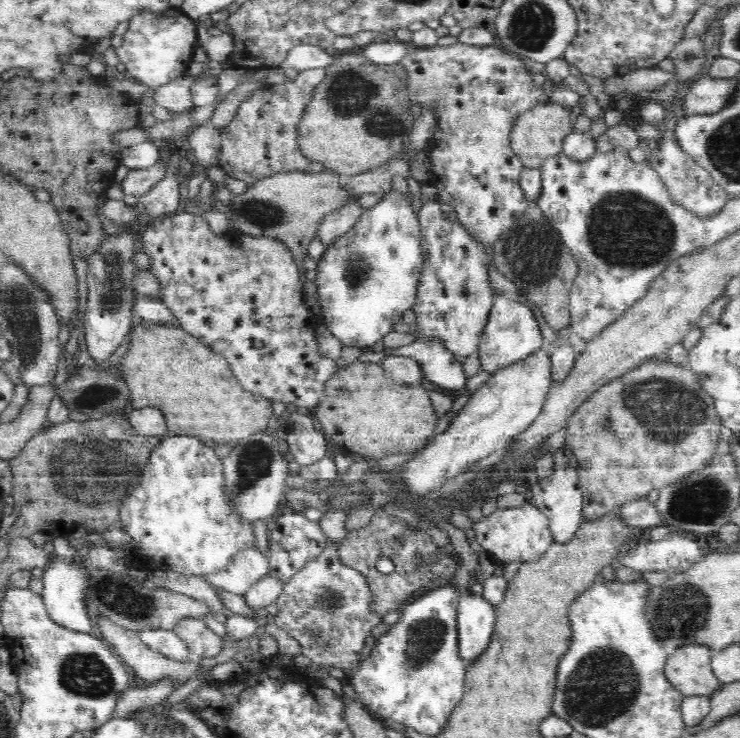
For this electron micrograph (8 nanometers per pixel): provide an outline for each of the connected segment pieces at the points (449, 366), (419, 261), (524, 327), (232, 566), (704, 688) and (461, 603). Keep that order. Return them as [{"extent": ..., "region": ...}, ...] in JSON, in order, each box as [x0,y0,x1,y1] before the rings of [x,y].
[{"extent":[383,338,468,390],"region":[[[418,338],[411,344],[397,348],[383,348],[388,355],[402,355],[412,358],[420,365],[423,378],[446,388],[460,390],[465,388],[468,377],[464,374],[463,365],[454,359],[450,352],[439,340]]]},{"extent":[315,191,424,349],"region":[[[387,191],[383,193],[383,197],[369,209],[364,210],[356,224],[342,236],[339,236],[330,247],[327,248],[326,253],[318,260],[315,283],[317,286],[318,300],[320,302],[321,313],[324,316],[325,325],[330,329],[330,332],[341,340],[341,343],[346,346],[357,346],[362,349],[364,347],[372,346],[378,340],[382,340],[388,332],[394,330],[394,324],[401,321],[406,310],[412,310],[413,304],[416,300],[419,278],[424,266],[423,263],[424,252],[421,245],[421,232],[419,229],[419,218],[412,209],[412,196],[406,197],[403,193],[397,191]]]},{"extent":[477,298,545,374],"region":[[[494,298],[494,306],[492,305],[490,318],[482,331],[477,351],[481,368],[491,374],[502,367],[508,367],[512,363],[526,359],[545,343],[540,327],[538,327],[536,310],[530,304],[520,298],[518,302]]]},{"extent":[203,544,269,596],"region":[[[254,544],[238,551],[220,571],[203,577],[212,587],[244,596],[268,572],[269,557]]]},{"extent":[665,644,722,696],"region":[[[688,644],[669,655],[665,677],[684,696],[711,696],[722,687],[711,669],[711,653],[706,645]]]},{"extent":[457,589,495,667],"region":[[[460,589],[457,608],[458,648],[466,667],[486,652],[495,628],[495,607],[484,596]]]}]

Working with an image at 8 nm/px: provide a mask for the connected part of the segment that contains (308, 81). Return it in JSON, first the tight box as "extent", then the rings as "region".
{"extent":[217,68,325,186],"region":[[[313,68],[300,71],[295,80],[287,79],[284,84],[264,86],[256,89],[239,107],[235,118],[220,130],[221,149],[217,165],[223,168],[229,176],[236,180],[244,180],[249,186],[256,181],[290,171],[306,171],[319,173],[325,168],[322,163],[312,161],[304,156],[299,149],[297,126],[302,120],[304,110],[308,108],[314,89],[325,77],[324,68]]]}

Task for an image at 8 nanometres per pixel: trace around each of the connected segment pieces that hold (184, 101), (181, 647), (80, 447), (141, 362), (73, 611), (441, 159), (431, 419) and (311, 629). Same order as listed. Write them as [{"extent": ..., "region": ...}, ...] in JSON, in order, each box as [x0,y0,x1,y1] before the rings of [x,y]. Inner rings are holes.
[{"extent":[152,72,196,114],"region":[[[186,72],[181,77],[159,86],[152,93],[154,102],[175,114],[193,110],[194,104],[190,86],[194,84],[194,80],[196,80],[196,77]]]},{"extent":[138,629,193,662],"region":[[[148,629],[138,631],[138,635],[146,643],[146,646],[166,658],[178,662],[193,660],[192,654],[188,651],[188,645],[172,629]]]},{"extent":[7,412,162,537],"region":[[[113,412],[112,414],[104,414],[102,418],[99,419],[87,419],[85,421],[66,421],[55,425],[50,425],[47,428],[43,428],[34,438],[30,438],[25,448],[18,454],[15,458],[9,460],[9,468],[13,473],[13,492],[14,505],[20,509],[20,514],[18,515],[15,524],[10,528],[7,536],[13,537],[29,537],[30,535],[37,533],[39,531],[46,530],[46,533],[50,533],[53,536],[67,536],[76,531],[79,526],[86,527],[89,532],[104,533],[109,529],[120,528],[120,510],[122,507],[122,501],[131,496],[134,492],[136,486],[138,486],[141,478],[143,469],[149,462],[151,452],[154,451],[159,445],[162,437],[159,436],[144,436],[138,434],[126,418],[126,413],[124,412]]]},{"extent":[120,324,274,446],"region":[[[148,324],[138,325],[128,335],[125,345],[127,349],[120,362],[120,369],[122,369],[120,373],[130,388],[129,409],[141,409],[144,406],[160,408],[168,422],[168,435],[210,438],[218,445],[234,446],[239,440],[266,430],[266,424],[274,414],[272,401],[243,389],[234,377],[226,358],[214,353],[208,345],[186,333],[182,327],[168,324],[160,324],[156,327]]]},{"extent":[41,555,94,632],"region":[[[53,555],[48,560],[48,565],[44,568],[41,578],[44,583],[41,598],[47,608],[49,617],[64,628],[76,632],[92,632],[94,626],[92,626],[84,603],[85,591],[88,590],[86,569],[82,565],[78,567],[73,562],[65,562],[63,557]]]},{"extent":[399,44,544,246],"region":[[[452,44],[452,46],[430,46],[430,47],[414,47],[411,53],[408,53],[405,57],[401,58],[399,62],[403,68],[406,69],[408,75],[407,89],[409,92],[409,99],[412,103],[417,103],[422,107],[424,111],[430,111],[436,109],[438,111],[437,129],[432,135],[429,151],[429,163],[427,169],[432,172],[433,179],[431,182],[437,188],[438,200],[446,204],[450,204],[454,207],[457,214],[457,220],[466,227],[466,231],[474,237],[474,239],[486,243],[489,246],[493,246],[497,240],[505,231],[509,231],[514,227],[514,224],[522,218],[524,212],[531,201],[526,198],[522,187],[520,187],[520,175],[524,168],[524,163],[520,160],[520,157],[514,153],[510,148],[510,132],[513,129],[514,122],[517,121],[518,116],[521,116],[524,112],[528,112],[535,108],[539,103],[540,95],[544,93],[542,86],[534,85],[534,80],[530,71],[526,69],[523,59],[518,55],[507,52],[504,48],[500,48],[498,44],[489,46],[471,46],[470,44]]]},{"extent":[313,361,438,462],"region":[[[360,361],[338,368],[327,380],[324,396],[314,408],[313,418],[319,420],[332,448],[344,446],[348,452],[358,452],[371,462],[426,447],[438,420],[428,391],[422,385],[397,383],[381,363]],[[340,390],[346,390],[348,395],[340,398]]]},{"extent":[273,539,383,676],"region":[[[328,539],[326,548],[315,559],[306,563],[294,576],[291,576],[292,580],[286,582],[280,597],[275,600],[273,612],[275,624],[298,640],[301,652],[310,658],[313,666],[340,668],[346,676],[352,676],[358,670],[358,666],[364,662],[364,656],[362,656],[364,644],[371,635],[372,628],[382,624],[383,615],[378,615],[370,609],[375,595],[364,575],[340,563],[338,545],[338,542]]]}]

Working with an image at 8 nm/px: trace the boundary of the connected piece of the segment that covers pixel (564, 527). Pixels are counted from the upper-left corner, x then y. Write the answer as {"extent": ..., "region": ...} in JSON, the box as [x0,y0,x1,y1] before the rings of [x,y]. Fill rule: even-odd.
{"extent":[532,448,584,543],"region":[[[560,448],[554,456],[554,471],[548,478],[532,480],[532,502],[548,518],[552,540],[558,543],[567,543],[572,540],[574,533],[584,521],[581,490],[578,470],[580,464],[570,448]]]}

